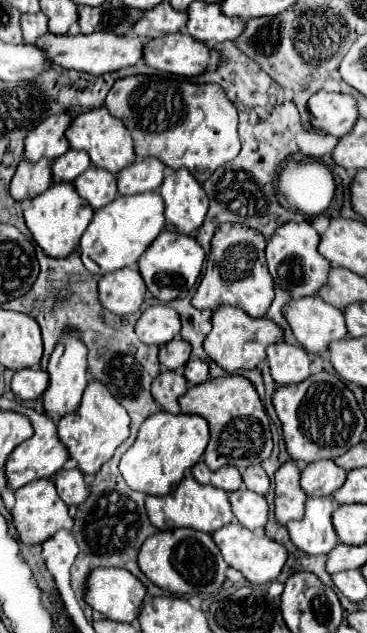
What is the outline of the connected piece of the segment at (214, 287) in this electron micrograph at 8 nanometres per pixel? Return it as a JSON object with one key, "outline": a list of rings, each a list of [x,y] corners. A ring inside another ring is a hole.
{"outline":[[[240,224],[220,226],[214,232],[206,274],[192,298],[192,306],[198,310],[214,310],[216,306],[230,304],[242,308],[252,318],[262,318],[274,300],[274,282],[266,268],[264,246],[264,236],[252,228],[244,228]]]}

